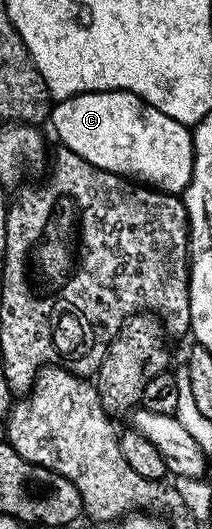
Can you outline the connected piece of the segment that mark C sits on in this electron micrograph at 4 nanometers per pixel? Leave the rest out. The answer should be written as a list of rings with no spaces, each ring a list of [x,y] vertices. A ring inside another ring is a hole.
[[[82,92],[78,96],[69,96],[51,107],[48,124],[54,127],[61,147],[80,154],[80,158],[92,162],[92,166],[100,166],[100,170],[108,170],[143,186],[171,194],[185,193],[192,178],[194,138],[191,129],[176,122],[176,118],[168,118],[168,114],[160,114],[156,106],[138,96],[131,96],[129,92]]]

